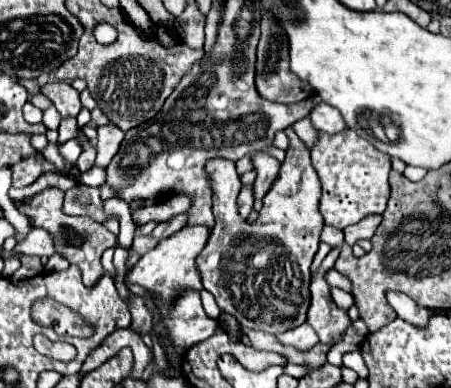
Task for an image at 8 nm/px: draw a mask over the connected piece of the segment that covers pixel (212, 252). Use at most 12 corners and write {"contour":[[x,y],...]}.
{"contour":[[291,127],[251,225],[209,159],[203,287],[241,327],[305,323],[321,185]]}

